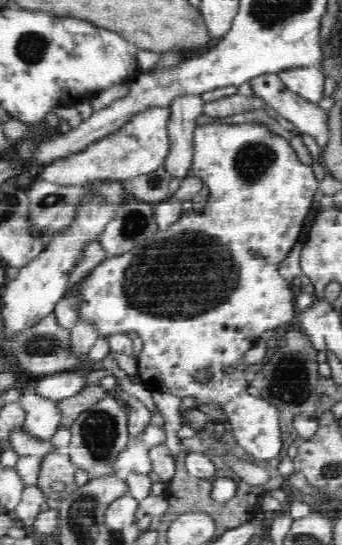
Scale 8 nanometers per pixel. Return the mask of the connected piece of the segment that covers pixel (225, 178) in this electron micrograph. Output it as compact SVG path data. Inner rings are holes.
M259 122L247 124L199 124L194 132L194 160L191 174L199 176L204 184L209 187L210 196L204 201L203 212L189 210L182 214L179 220L170 224L166 229L158 229L157 234L147 238L143 246L129 250L125 254L107 258L99 268L95 268L90 276L83 278L79 282L78 291L75 292L75 300L78 300L79 321L89 321L97 329L99 335L113 335L117 333L136 332L143 341L142 350L137 359L138 378L149 394L153 392L165 392L173 394L179 398L189 398L193 396L197 404L209 404L215 402L219 408L227 414L231 426L233 426L233 438L237 444L256 460L269 460L279 456L281 450L281 431L279 431L279 411L275 410L275 405L262 401L251 394L247 394L247 378L245 370L235 370L231 374L225 374L225 366L239 366L245 354L259 342L261 334L265 330L280 329L287 327L287 322L293 322L297 296L293 296L293 287L289 285L285 278L281 278L279 266L281 262L298 244L298 238L304 229L303 220L309 212L315 193L319 191L319 182L314 176L311 166L305 166L298 158L295 150L289 141L281 136L269 131L269 128ZM211 368L212 376L205 381L193 379L193 375L200 369Z

